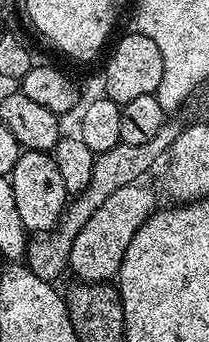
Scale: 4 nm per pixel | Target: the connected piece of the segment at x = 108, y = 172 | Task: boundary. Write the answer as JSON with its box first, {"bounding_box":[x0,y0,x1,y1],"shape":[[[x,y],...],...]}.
{"bounding_box":[26,121,181,281],"shape":[[[165,121],[162,129],[158,129],[158,137],[154,137],[154,141],[146,141],[146,145],[130,145],[129,143],[121,142],[114,149],[95,156],[93,176],[90,177],[90,183],[64,208],[64,216],[59,219],[52,230],[33,234],[29,238],[32,240],[28,243],[26,266],[38,277],[49,281],[56,281],[56,278],[63,271],[67,272],[69,270],[68,258],[70,257],[70,249],[74,245],[74,237],[78,233],[82,233],[82,225],[86,225],[86,221],[90,221],[90,217],[94,217],[94,212],[102,205],[102,201],[106,201],[106,197],[110,197],[110,193],[128,186],[129,183],[143,180],[143,175],[163,155],[165,158],[171,152],[174,141],[181,129],[181,124]]]}

